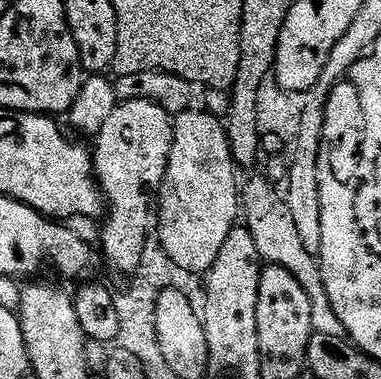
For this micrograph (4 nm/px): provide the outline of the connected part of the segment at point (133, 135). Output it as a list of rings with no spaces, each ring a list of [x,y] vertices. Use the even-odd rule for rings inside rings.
[[[130,99],[121,101],[116,111],[103,125],[100,134],[94,138],[94,163],[96,181],[103,191],[106,203],[106,219],[108,223],[102,226],[102,242],[104,238],[104,254],[112,261],[116,270],[128,276],[135,275],[142,259],[144,246],[150,242],[148,236],[148,221],[154,218],[154,188],[164,183],[164,173],[172,151],[172,131],[174,129],[173,115],[169,114],[157,102],[150,99]]]

